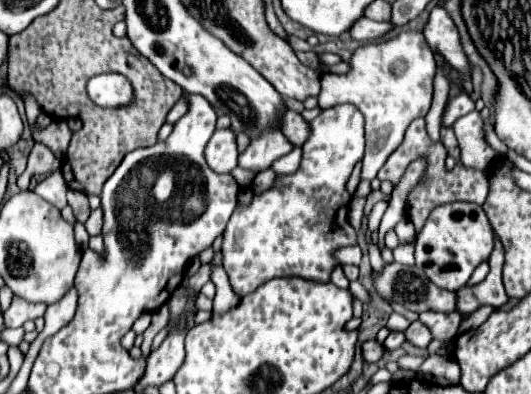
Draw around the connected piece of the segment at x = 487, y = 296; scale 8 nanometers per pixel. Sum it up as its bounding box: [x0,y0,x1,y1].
[457,234,507,314]

